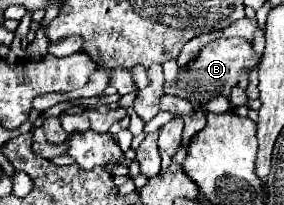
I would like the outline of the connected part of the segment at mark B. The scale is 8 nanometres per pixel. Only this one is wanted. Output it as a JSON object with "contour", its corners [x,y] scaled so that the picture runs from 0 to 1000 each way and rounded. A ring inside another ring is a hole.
{"contour":[[[771,185],[736,205],[729,224],[708,234],[687,293],[673,293],[658,322],[630,332],[623,390],[609,410],[581,410],[581,459],[616,459],[630,478],[651,478],[658,498],[687,517],[715,517],[722,498],[750,488],[757,468],[806,468],[813,429],[835,410],[835,380],[849,341],[884,341],[912,312],[905,263],[891,254],[884,215],[863,205],[856,185]]]}

